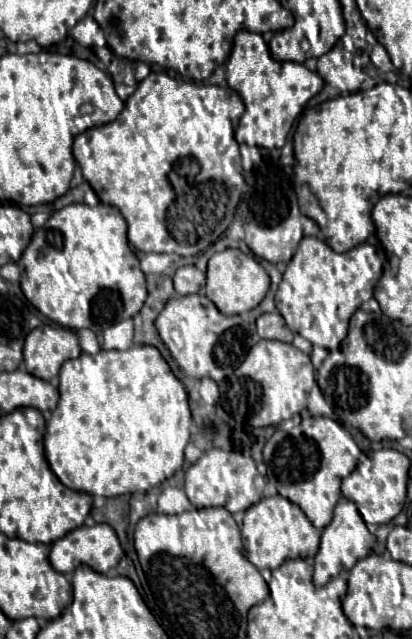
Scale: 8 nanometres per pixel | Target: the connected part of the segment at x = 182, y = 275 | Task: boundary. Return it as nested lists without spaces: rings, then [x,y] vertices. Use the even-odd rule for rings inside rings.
[[[184,265],[174,273],[174,289],[178,295],[198,293],[204,283],[206,283],[206,275],[198,271],[194,265]]]

